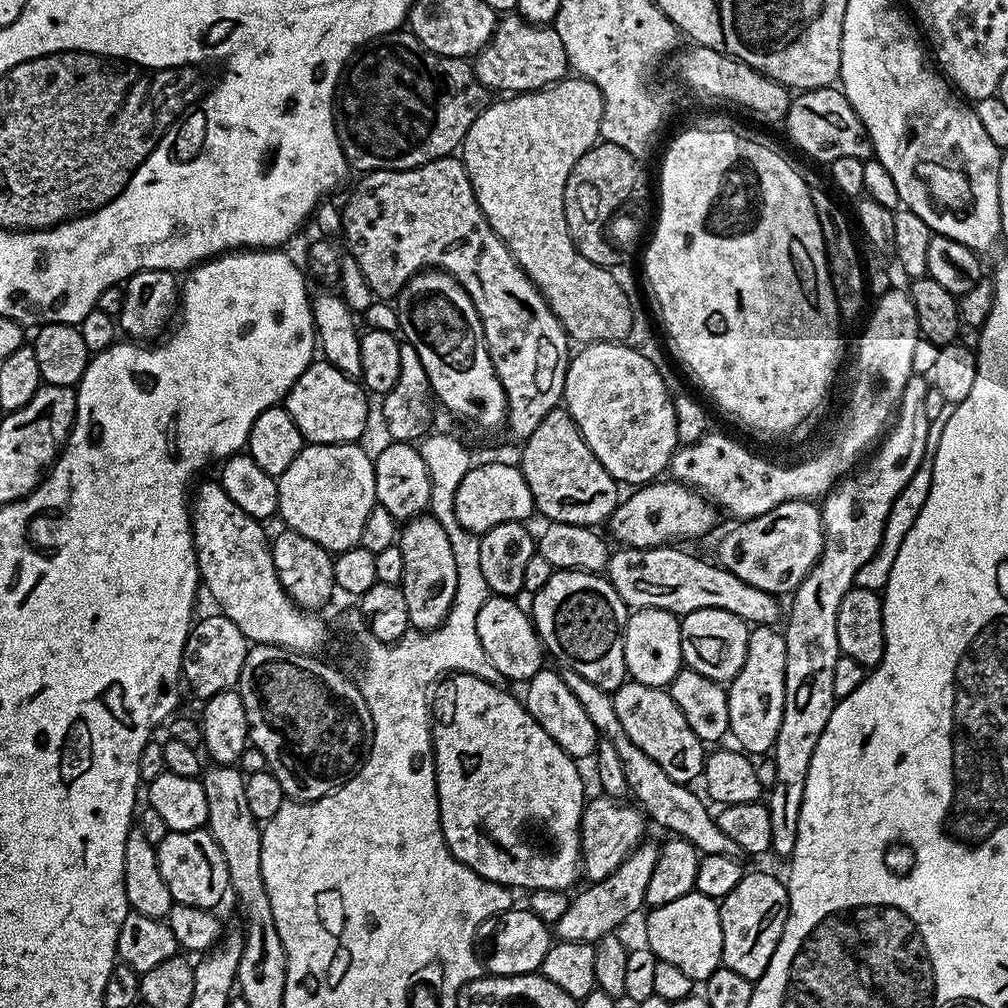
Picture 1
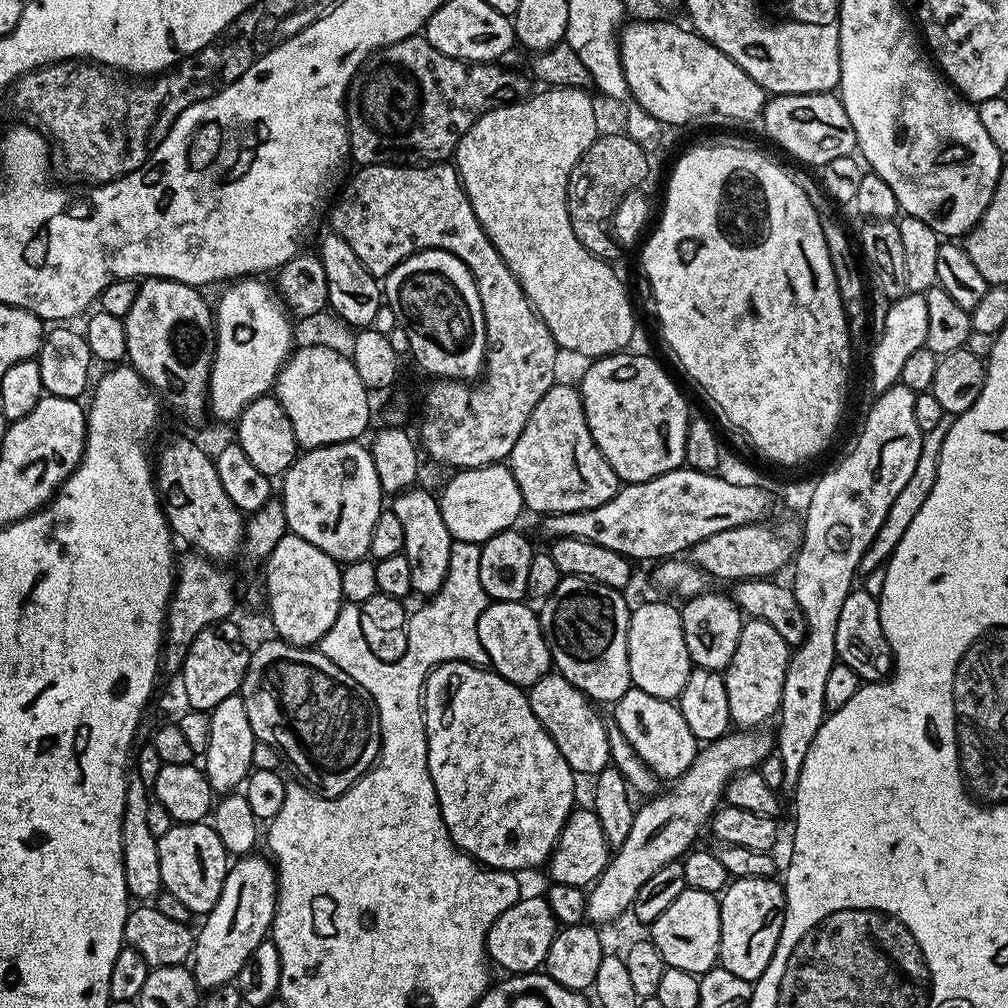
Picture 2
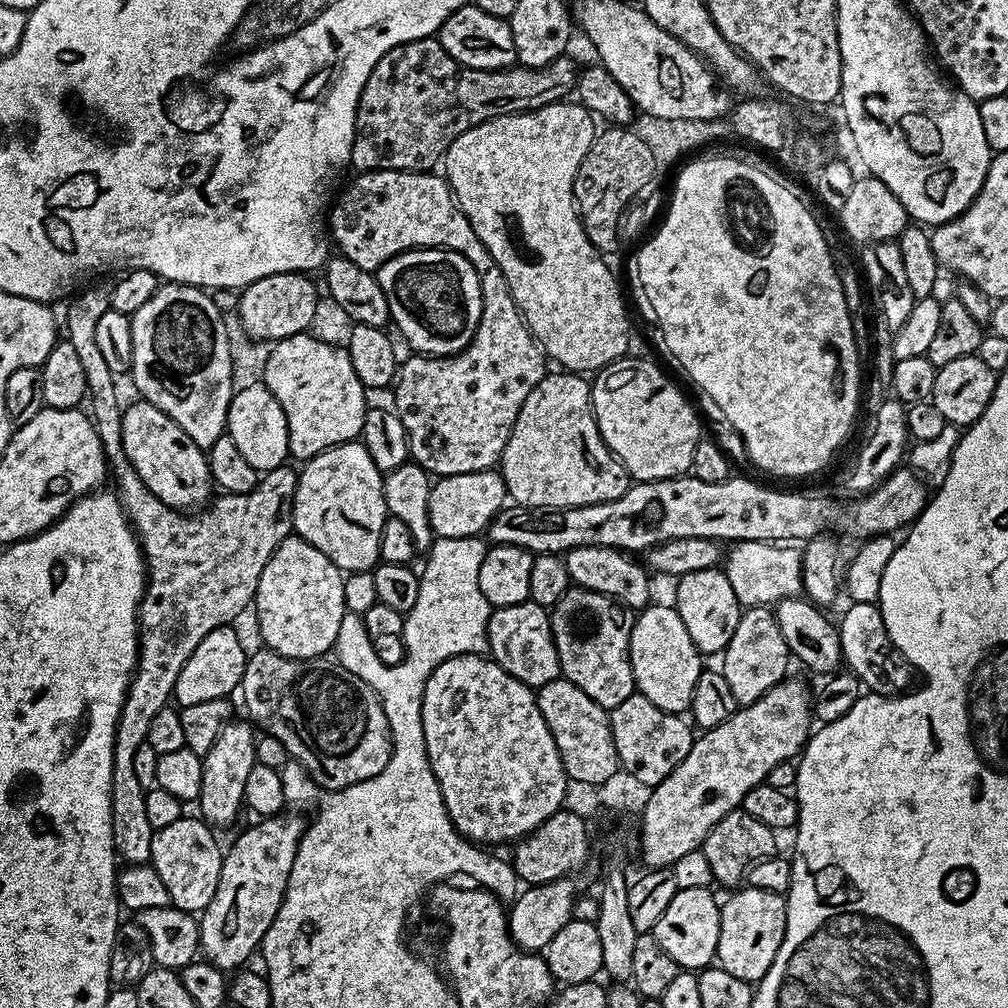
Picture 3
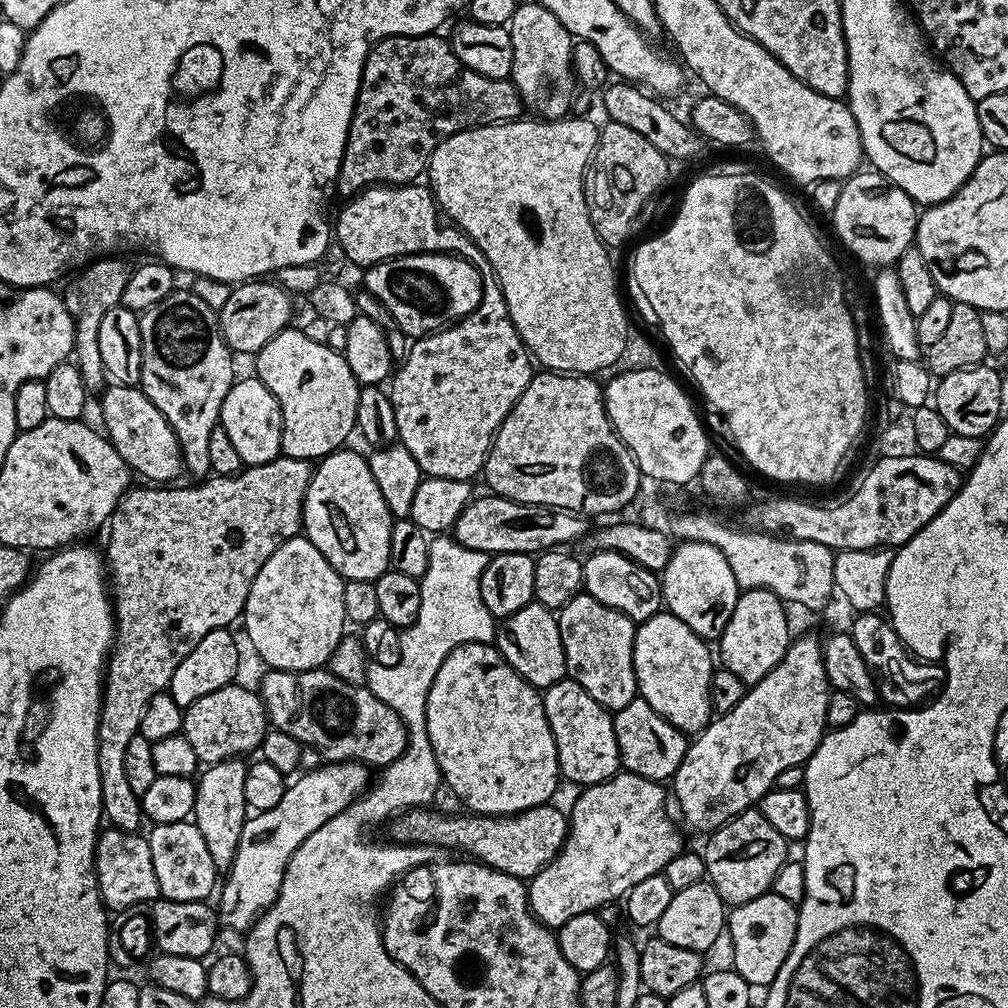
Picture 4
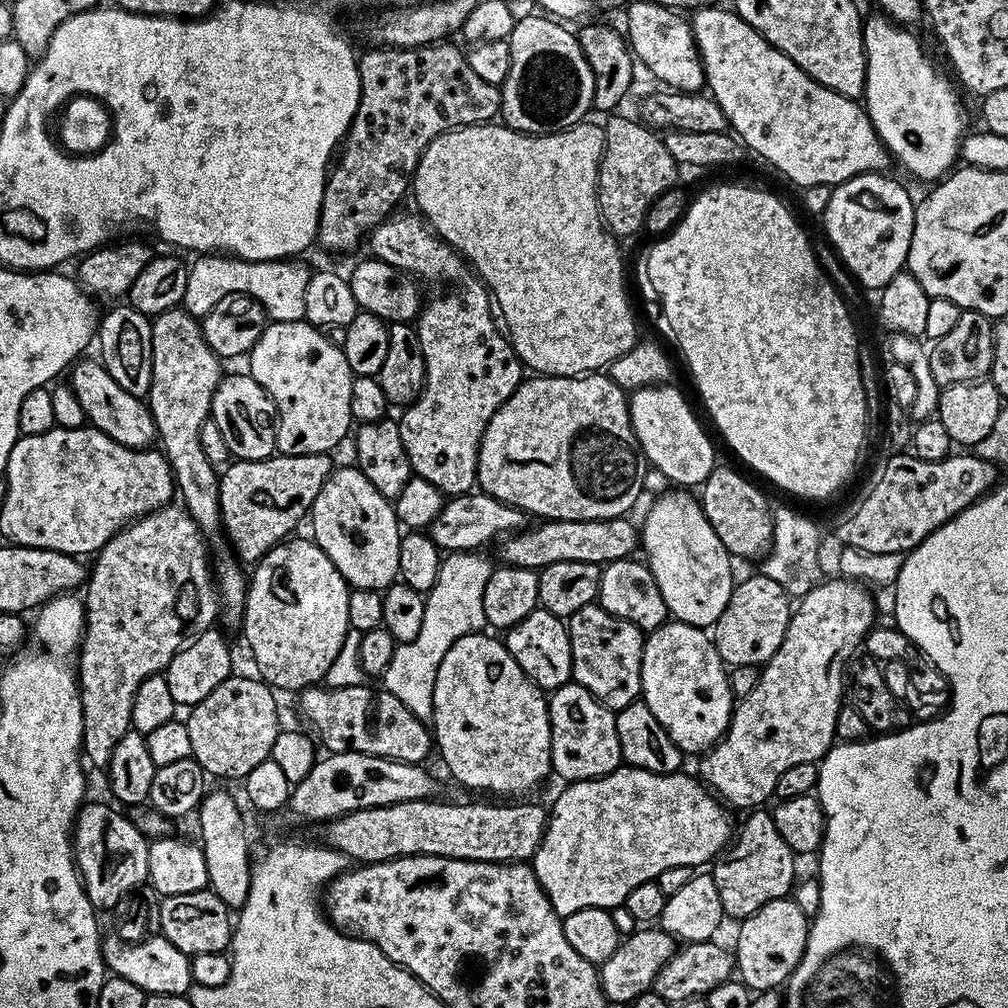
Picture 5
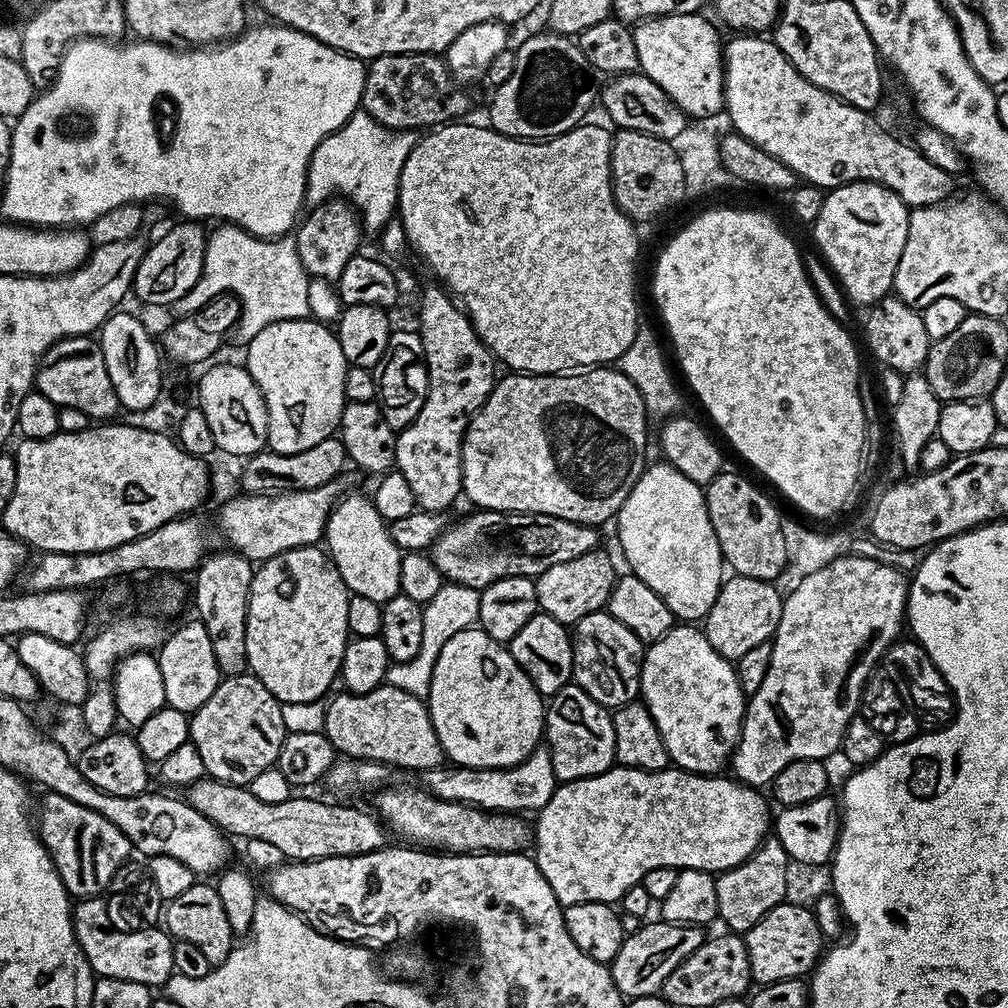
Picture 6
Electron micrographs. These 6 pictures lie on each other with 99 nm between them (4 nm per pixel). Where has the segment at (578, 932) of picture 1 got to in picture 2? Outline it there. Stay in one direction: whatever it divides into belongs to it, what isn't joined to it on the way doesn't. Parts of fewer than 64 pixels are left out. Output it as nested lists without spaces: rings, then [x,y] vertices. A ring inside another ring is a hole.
[[[736,730],[723,740],[707,741],[697,751],[694,762],[690,762],[690,770],[686,770],[678,779],[671,781],[672,788],[661,791],[659,794],[645,799],[644,805],[635,809],[636,817],[630,826],[630,834],[626,834],[626,842],[622,842],[620,848],[611,853],[610,859],[604,873],[595,884],[591,885],[587,893],[586,916],[593,925],[603,926],[615,924],[620,915],[627,913],[632,907],[632,903],[638,895],[638,890],[642,888],[658,870],[667,864],[677,863],[697,843],[700,831],[705,831],[706,825],[716,814],[716,809],[721,807],[725,799],[728,783],[732,777],[745,771],[744,743],[748,740],[749,733],[744,730]]]

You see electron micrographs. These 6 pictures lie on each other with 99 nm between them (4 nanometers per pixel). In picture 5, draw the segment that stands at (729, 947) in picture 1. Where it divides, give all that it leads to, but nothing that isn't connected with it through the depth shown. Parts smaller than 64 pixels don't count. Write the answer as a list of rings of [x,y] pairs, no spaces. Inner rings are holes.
[[[792,898],[766,902],[762,910],[739,921],[740,933],[734,947],[734,968],[739,979],[753,993],[779,989],[798,966],[808,941],[810,918]]]

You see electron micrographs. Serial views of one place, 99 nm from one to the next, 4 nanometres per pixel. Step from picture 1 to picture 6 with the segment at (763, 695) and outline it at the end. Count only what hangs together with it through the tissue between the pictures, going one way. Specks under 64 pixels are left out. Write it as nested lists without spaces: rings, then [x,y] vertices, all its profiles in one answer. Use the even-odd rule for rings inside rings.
[[[732,574],[720,585],[718,598],[714,598],[714,606],[710,606],[702,621],[702,631],[710,646],[718,650],[718,654],[735,662],[742,658],[742,654],[754,650],[754,646],[762,646],[771,641],[783,609],[784,601],[772,582]]]

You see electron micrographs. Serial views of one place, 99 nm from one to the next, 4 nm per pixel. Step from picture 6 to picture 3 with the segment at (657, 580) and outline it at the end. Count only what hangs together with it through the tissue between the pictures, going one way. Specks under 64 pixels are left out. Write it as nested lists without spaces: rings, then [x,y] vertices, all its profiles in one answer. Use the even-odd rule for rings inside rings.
[[[706,568],[679,577],[674,607],[701,654],[723,653],[740,621],[742,607],[723,571]]]

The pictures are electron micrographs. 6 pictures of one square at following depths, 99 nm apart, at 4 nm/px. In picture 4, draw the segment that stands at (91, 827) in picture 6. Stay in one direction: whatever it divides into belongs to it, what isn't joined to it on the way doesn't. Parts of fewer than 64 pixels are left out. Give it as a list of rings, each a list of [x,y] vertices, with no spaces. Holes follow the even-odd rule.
[[[111,826],[105,827],[96,838],[96,881],[100,896],[104,899],[105,909],[119,910],[135,904],[151,905],[161,899],[158,878],[154,878],[154,858],[150,858],[150,846],[143,835],[123,832]]]

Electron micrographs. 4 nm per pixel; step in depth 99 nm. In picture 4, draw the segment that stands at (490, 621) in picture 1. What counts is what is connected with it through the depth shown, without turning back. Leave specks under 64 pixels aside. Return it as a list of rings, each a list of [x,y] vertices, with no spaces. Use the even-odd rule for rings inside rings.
[[[533,602],[503,617],[496,629],[494,647],[500,651],[502,658],[506,658],[509,666],[537,690],[549,688],[565,679],[568,671],[566,654],[562,646],[560,622],[553,609]]]

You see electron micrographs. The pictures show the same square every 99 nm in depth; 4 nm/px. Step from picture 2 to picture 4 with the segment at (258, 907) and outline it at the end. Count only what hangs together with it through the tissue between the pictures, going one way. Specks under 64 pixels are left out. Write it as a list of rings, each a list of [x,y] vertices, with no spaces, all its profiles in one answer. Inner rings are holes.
[[[356,760],[324,762],[321,765],[321,768],[316,768],[305,776],[297,775],[297,780],[285,787],[278,806],[270,806],[270,810],[249,815],[244,821],[234,862],[227,869],[225,876],[228,877],[225,880],[223,877],[219,889],[218,920],[223,927],[225,924],[232,932],[247,933],[257,918],[278,898],[282,878],[294,850],[298,850],[298,846],[302,846],[302,842],[306,842],[314,830],[326,826],[330,818],[342,814],[368,791],[369,765],[360,764]]]

